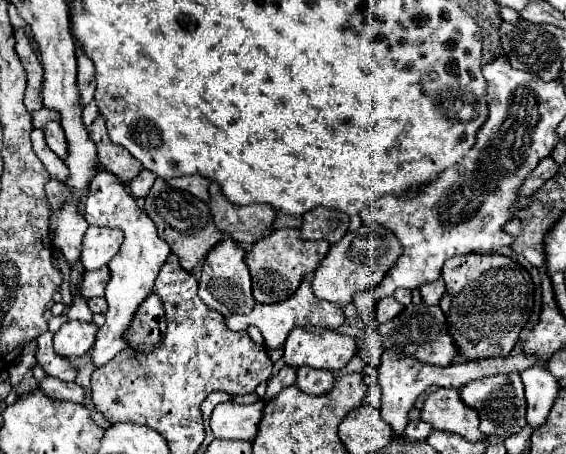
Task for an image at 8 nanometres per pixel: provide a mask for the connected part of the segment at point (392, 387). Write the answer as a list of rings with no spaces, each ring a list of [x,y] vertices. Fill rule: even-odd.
[[[383,351],[381,355],[381,365],[379,365],[379,385],[381,385],[381,393],[383,393],[383,403],[381,403],[381,417],[383,421],[387,421],[393,429],[393,433],[403,433],[405,425],[407,425],[407,413],[411,411],[415,399],[419,397],[419,393],[423,393],[429,387],[463,387],[469,381],[481,379],[481,377],[489,377],[489,375],[507,375],[507,373],[521,373],[531,365],[539,365],[535,361],[535,357],[529,355],[505,355],[505,357],[493,357],[493,359],[479,359],[479,361],[461,361],[449,367],[433,367],[427,363],[417,361],[415,357],[403,357],[401,353],[391,353],[391,351]]]

